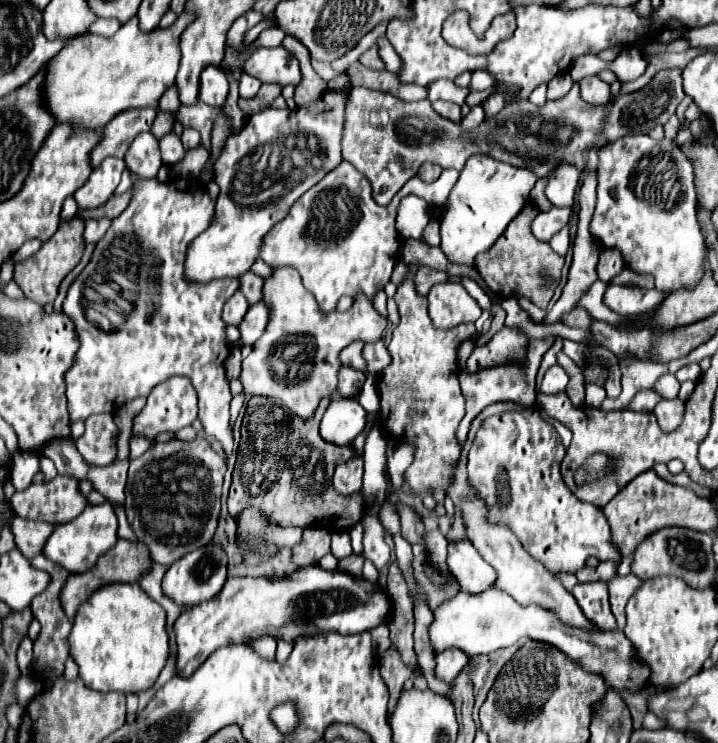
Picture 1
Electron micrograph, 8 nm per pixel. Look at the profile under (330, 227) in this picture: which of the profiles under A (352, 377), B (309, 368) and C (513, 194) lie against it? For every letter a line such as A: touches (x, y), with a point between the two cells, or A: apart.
A: apart
B: touches (310, 291)
C: touches (452, 189)

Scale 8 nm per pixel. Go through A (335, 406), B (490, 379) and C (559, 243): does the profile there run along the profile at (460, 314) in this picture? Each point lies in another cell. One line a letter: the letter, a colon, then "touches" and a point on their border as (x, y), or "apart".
A: apart
B: apart
C: apart

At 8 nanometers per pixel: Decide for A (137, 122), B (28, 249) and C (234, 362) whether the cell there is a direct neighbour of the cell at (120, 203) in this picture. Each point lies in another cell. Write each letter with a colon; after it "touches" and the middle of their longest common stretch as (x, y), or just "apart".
A: apart
B: apart
C: apart

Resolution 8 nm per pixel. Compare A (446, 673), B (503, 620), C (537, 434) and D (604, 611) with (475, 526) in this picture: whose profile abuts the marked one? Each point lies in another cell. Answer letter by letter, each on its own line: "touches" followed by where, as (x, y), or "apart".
A: apart
B: touches (545, 609)
C: touches (515, 537)
D: touches (583, 611)

